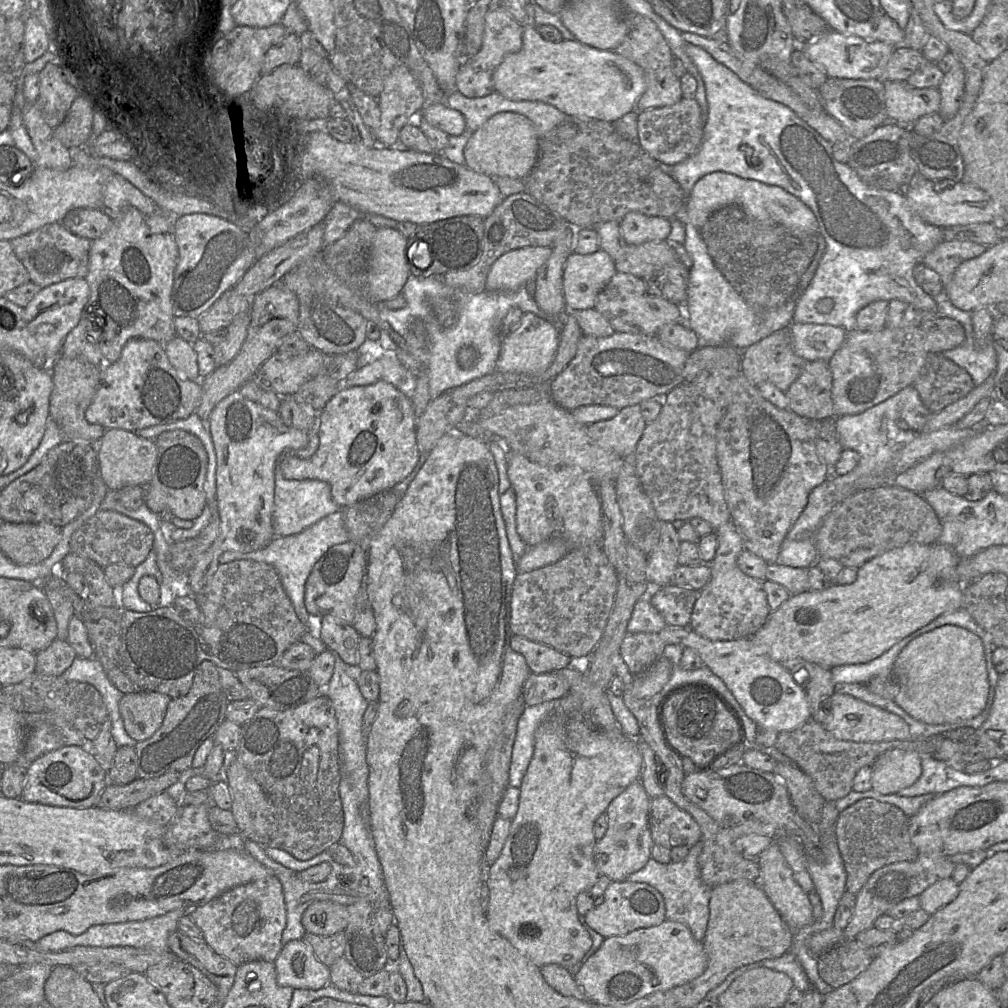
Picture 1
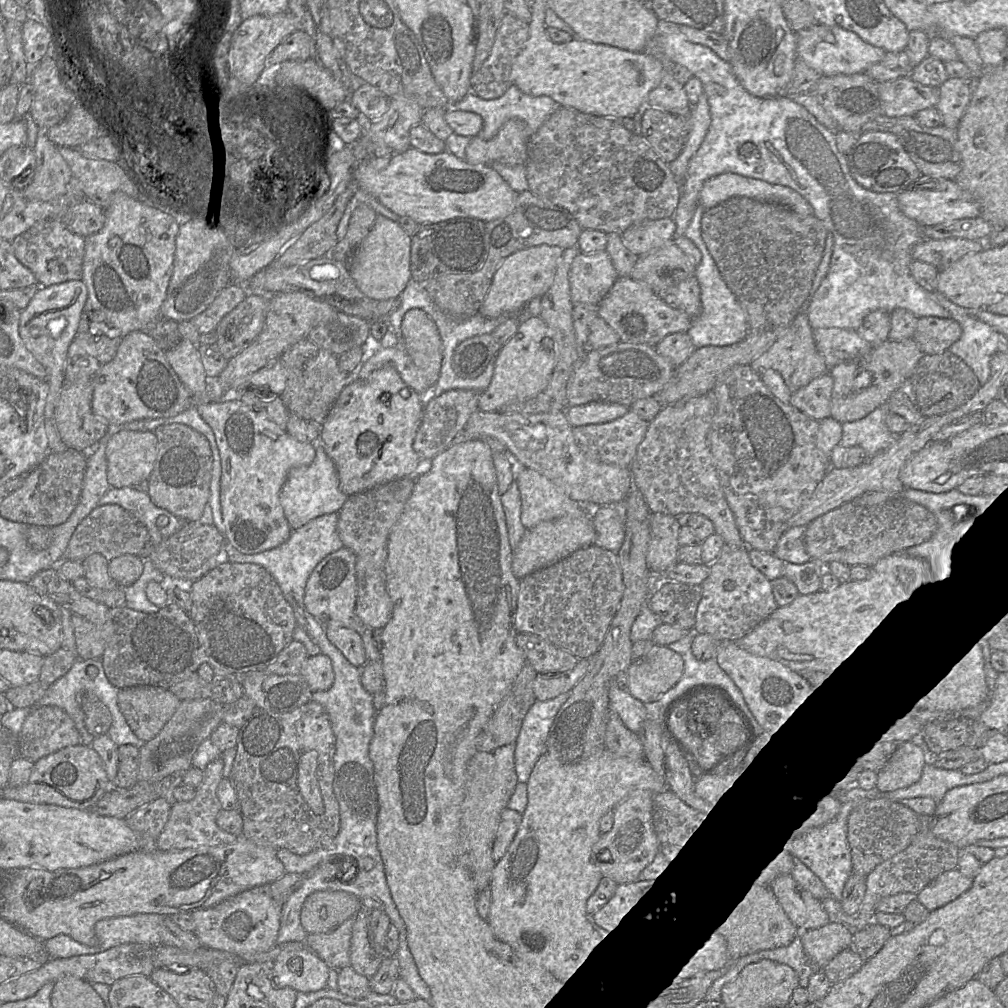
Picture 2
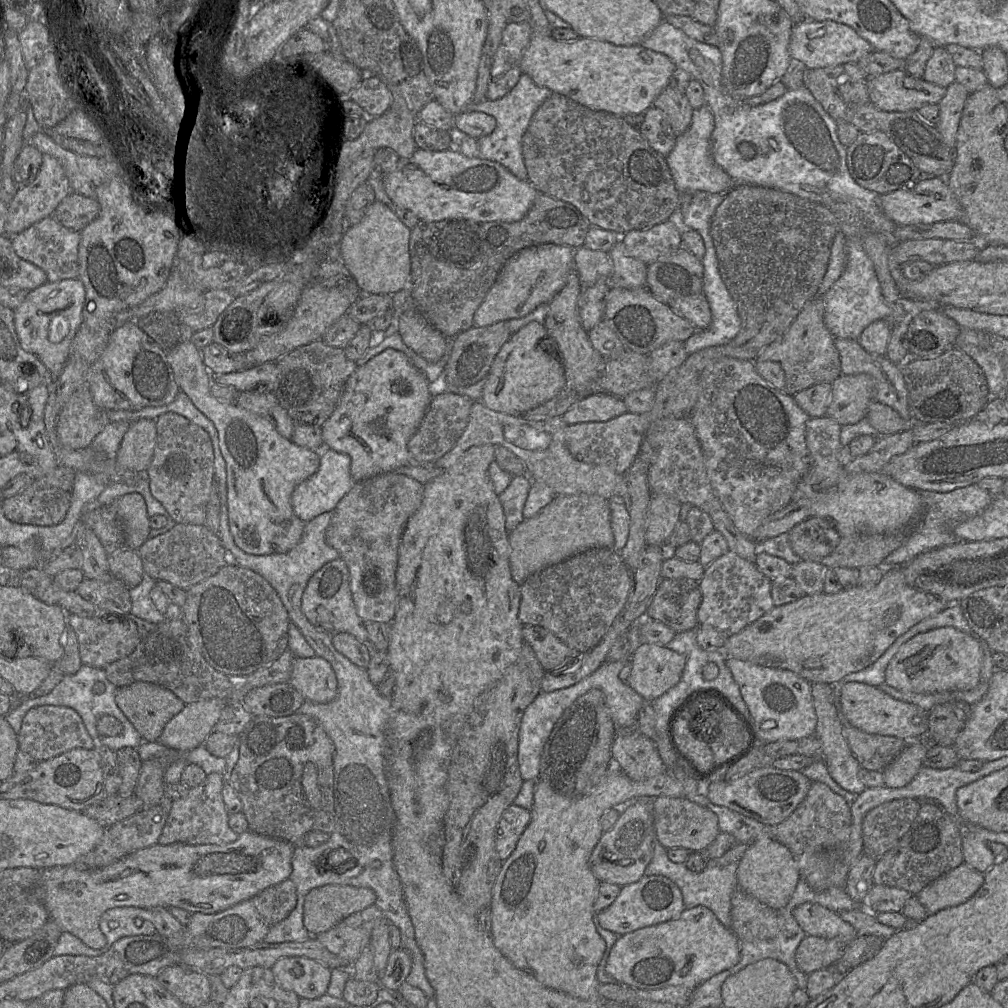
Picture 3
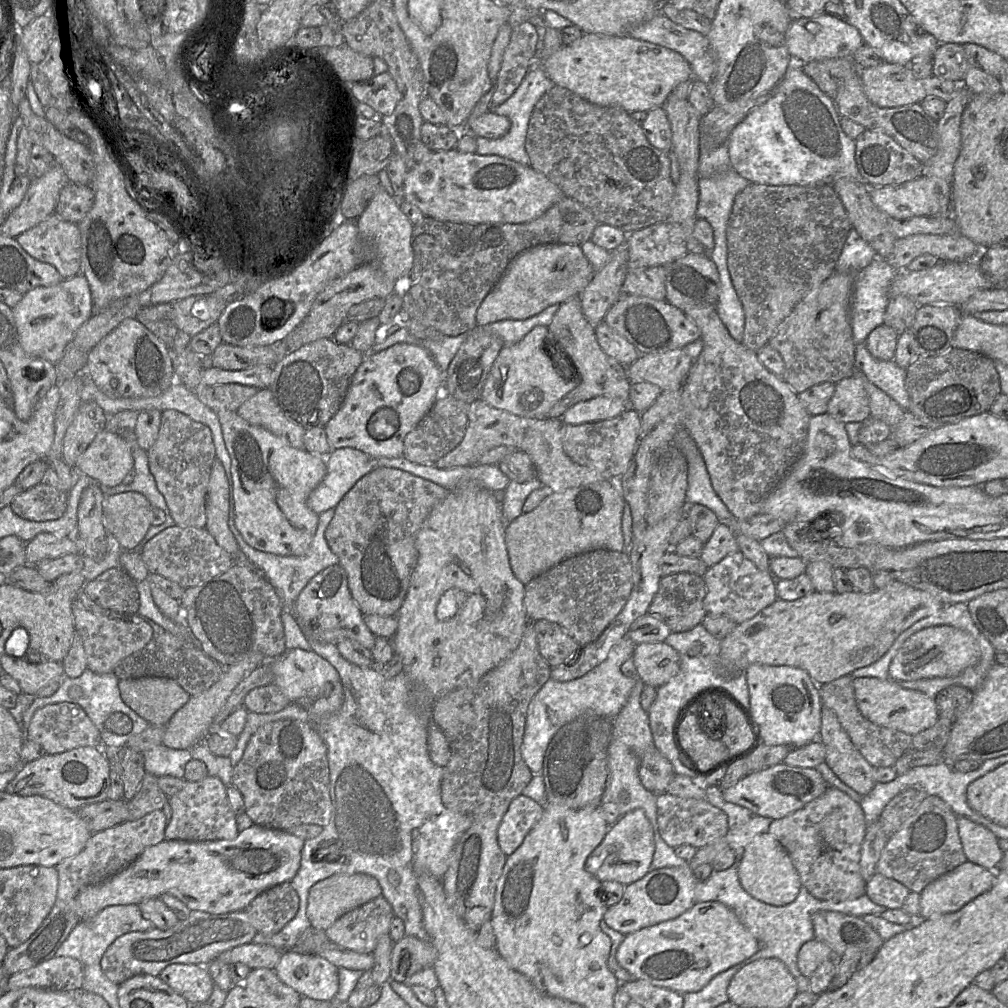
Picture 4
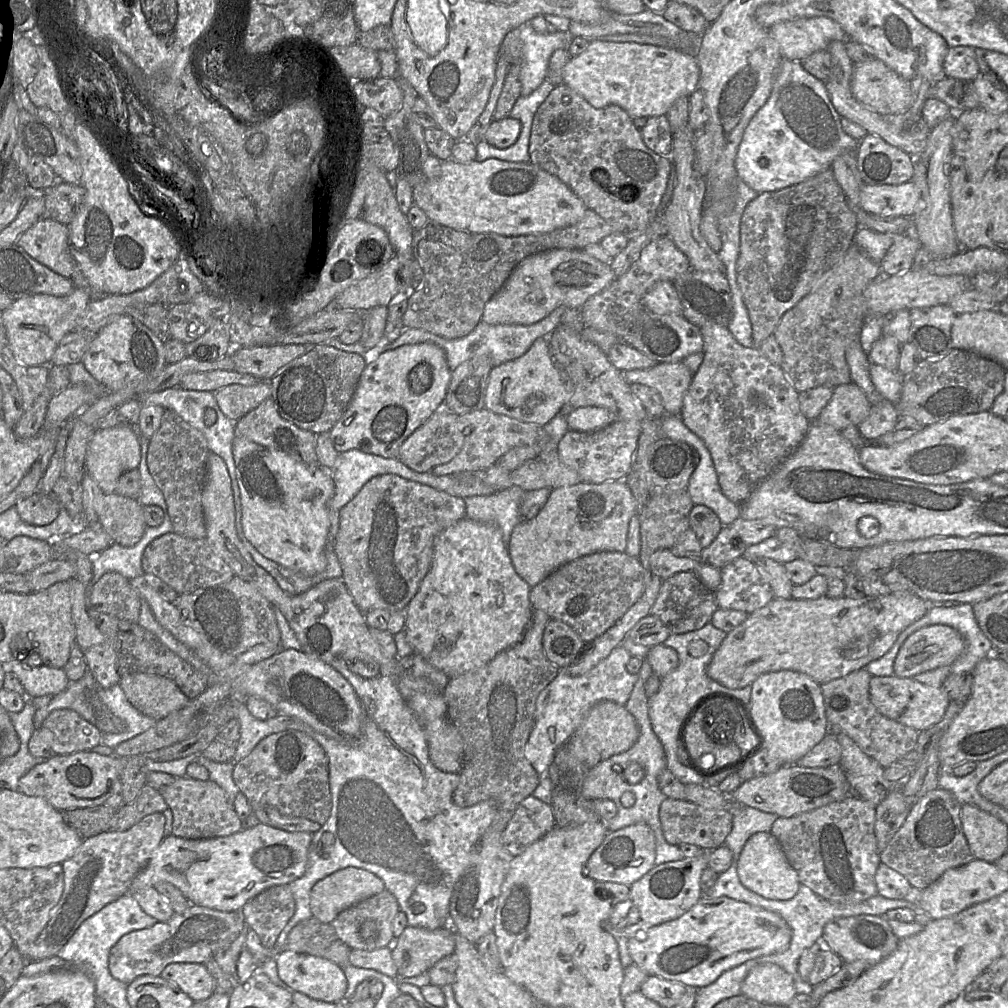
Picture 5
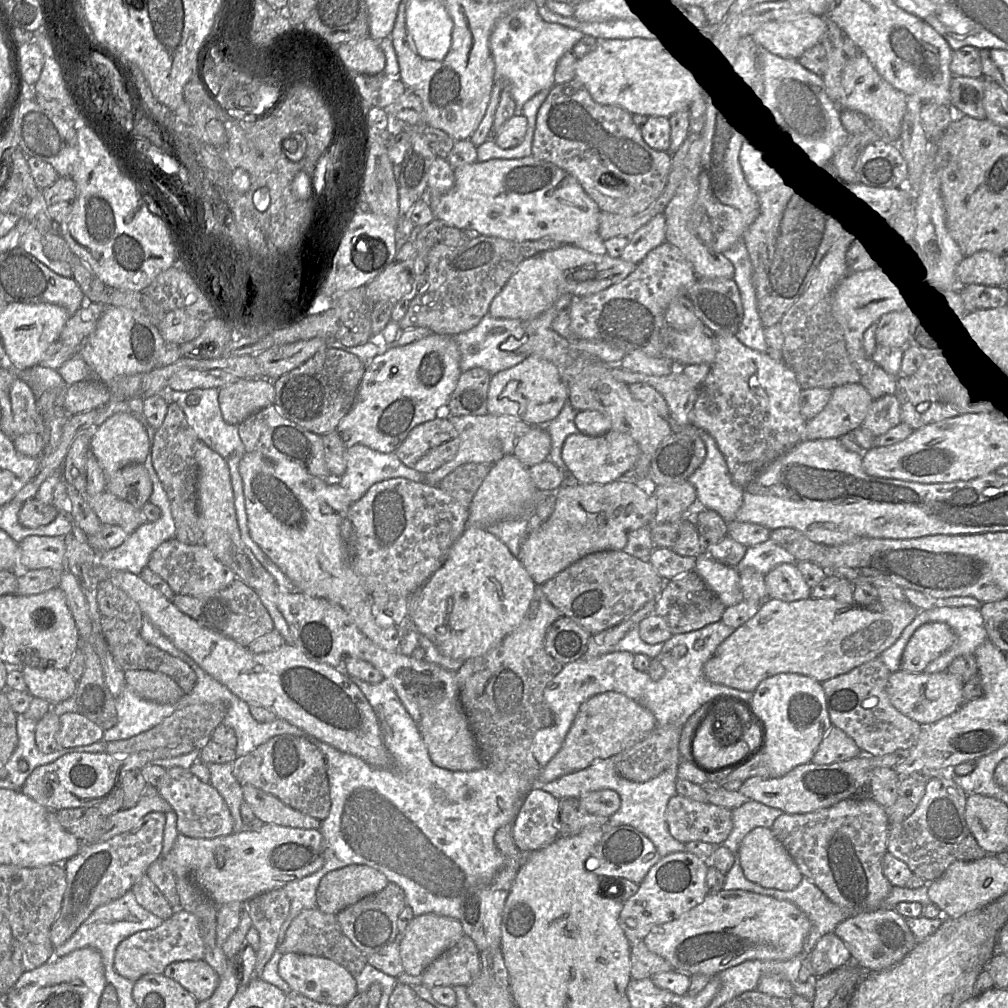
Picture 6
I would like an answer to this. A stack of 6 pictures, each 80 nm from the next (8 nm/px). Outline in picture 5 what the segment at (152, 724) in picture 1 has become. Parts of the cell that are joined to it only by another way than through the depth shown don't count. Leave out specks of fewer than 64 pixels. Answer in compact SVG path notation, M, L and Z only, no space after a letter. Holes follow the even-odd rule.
M126 674L121 676L118 685L133 707L156 721L181 710L190 702L173 680L159 675Z

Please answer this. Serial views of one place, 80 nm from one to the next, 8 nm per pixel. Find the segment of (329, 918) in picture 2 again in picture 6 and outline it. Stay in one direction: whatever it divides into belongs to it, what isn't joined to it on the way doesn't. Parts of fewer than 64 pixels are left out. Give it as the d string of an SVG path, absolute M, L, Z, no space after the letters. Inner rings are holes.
M347 865L321 879L316 892L317 908L337 915L363 898L382 891L389 883L384 874L372 867Z

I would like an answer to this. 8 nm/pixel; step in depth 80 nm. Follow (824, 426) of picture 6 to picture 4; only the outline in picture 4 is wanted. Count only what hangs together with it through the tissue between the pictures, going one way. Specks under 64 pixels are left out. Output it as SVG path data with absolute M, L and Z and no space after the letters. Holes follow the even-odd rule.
M851 376L836 383L827 412L838 421L864 423L870 418L870 403L858 376Z

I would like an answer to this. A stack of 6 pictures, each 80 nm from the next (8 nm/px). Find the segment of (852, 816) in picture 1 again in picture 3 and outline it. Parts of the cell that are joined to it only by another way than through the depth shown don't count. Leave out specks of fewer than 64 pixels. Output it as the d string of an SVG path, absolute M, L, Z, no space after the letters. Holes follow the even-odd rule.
M903 798L870 810L862 821L863 853L875 859L895 847L916 819L922 802Z

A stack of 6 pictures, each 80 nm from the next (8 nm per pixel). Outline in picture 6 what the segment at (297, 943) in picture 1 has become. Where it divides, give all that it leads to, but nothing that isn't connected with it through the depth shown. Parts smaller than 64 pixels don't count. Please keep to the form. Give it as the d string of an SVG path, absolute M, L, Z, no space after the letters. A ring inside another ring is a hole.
M285 953L278 964L278 973L293 992L312 1000L336 1006L346 1006L358 993L355 977L338 963L327 958Z

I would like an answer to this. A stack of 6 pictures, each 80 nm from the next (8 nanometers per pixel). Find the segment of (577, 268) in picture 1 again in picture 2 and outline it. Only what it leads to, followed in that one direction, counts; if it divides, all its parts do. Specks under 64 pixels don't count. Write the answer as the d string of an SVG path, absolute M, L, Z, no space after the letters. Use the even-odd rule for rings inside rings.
M606 251L578 253L573 259L569 283L573 305L598 305L609 292L618 274Z

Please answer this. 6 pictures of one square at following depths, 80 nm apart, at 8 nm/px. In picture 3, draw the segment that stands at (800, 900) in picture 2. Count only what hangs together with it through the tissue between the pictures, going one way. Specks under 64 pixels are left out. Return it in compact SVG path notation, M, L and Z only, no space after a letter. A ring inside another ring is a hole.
M801 904L794 908L793 916L807 935L838 939L846 944L858 936L855 928L842 920L839 913L819 904Z

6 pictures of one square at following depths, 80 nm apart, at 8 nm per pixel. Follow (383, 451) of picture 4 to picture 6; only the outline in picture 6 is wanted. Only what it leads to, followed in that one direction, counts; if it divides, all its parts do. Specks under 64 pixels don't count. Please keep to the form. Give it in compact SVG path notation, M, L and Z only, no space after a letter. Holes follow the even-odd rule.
M436 333L376 355L365 367L350 410L336 427L345 447L362 444L379 452L394 452L415 426L446 413L447 401L461 373L459 360L460 353L453 337Z

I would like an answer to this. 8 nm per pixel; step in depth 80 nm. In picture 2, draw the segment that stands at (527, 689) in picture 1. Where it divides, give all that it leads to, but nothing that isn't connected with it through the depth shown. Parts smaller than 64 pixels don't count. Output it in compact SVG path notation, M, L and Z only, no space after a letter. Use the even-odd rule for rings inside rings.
M579 659L574 669L555 673L538 673L533 684L536 700L546 701L569 692L584 677L589 667L590 659Z

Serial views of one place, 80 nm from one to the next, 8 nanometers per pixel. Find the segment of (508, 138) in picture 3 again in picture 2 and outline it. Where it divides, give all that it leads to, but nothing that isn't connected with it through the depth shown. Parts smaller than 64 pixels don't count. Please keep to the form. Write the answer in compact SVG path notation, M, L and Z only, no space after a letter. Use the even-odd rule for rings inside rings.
M512 85L501 97L486 100L469 92L460 101L451 104L453 109L473 112L479 114L483 119L483 128L478 137L482 140L492 139L503 126L503 124L513 118L523 120L527 125L527 136L531 136L538 131L541 125L555 112L561 105L548 96L531 96L523 93L517 86Z

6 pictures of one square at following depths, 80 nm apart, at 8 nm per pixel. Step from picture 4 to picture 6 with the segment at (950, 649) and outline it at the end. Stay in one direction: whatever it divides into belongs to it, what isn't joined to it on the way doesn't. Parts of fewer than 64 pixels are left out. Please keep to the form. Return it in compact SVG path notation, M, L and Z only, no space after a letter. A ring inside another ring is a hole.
M931 622L920 626L909 639L901 658L900 669L920 673L927 665L948 650L956 634L946 623Z

